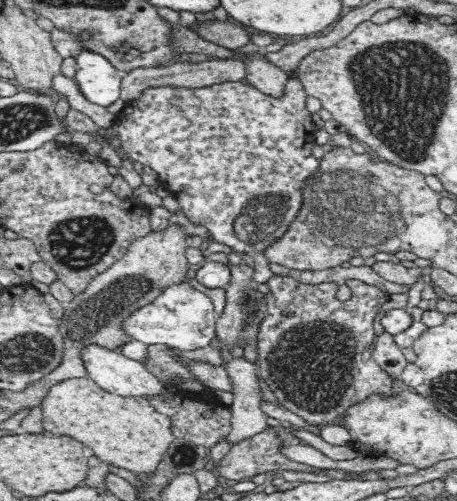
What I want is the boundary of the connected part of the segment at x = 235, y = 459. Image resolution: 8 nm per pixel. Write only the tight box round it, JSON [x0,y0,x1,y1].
[218,423,380,481]

